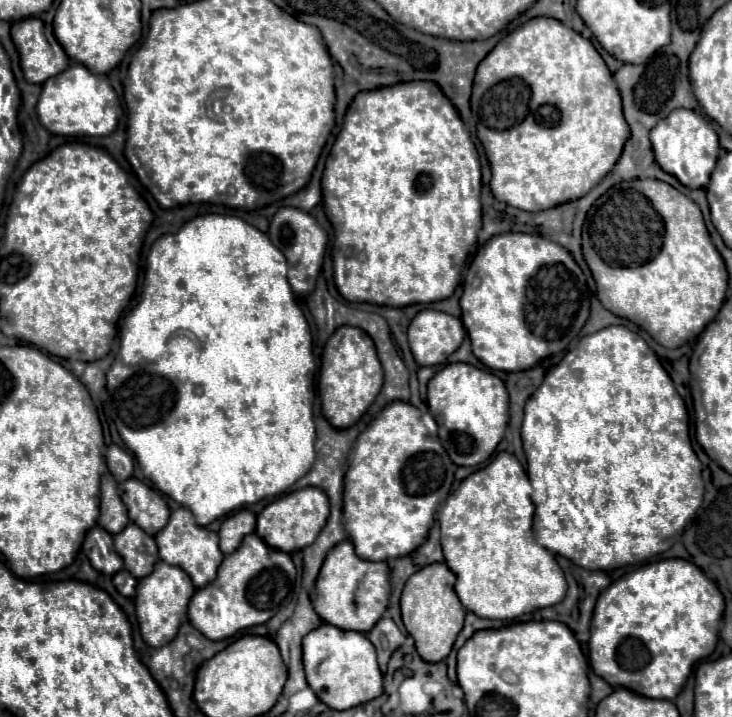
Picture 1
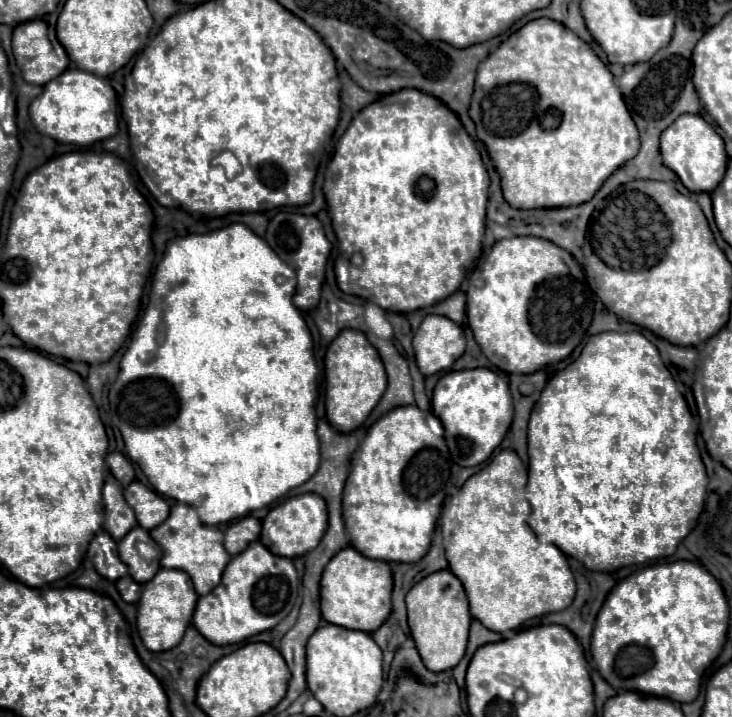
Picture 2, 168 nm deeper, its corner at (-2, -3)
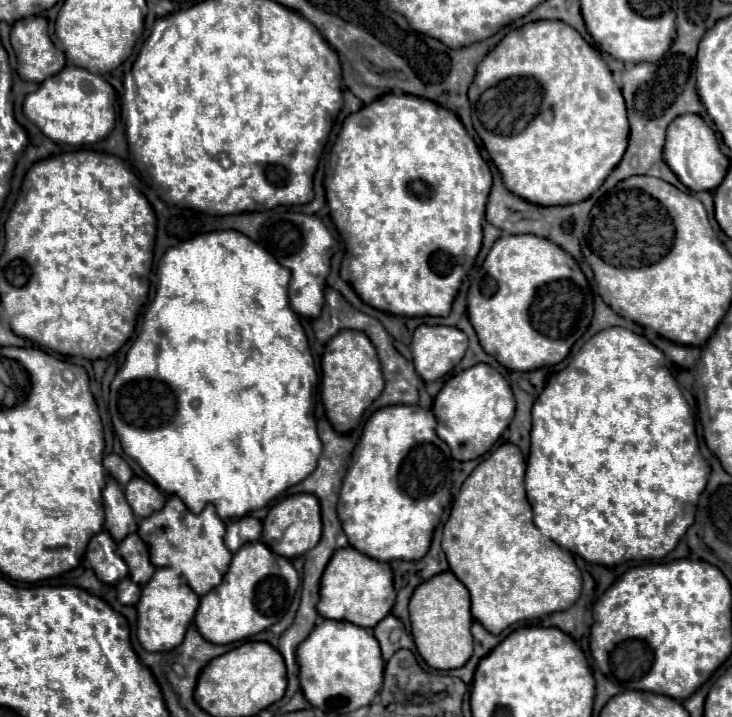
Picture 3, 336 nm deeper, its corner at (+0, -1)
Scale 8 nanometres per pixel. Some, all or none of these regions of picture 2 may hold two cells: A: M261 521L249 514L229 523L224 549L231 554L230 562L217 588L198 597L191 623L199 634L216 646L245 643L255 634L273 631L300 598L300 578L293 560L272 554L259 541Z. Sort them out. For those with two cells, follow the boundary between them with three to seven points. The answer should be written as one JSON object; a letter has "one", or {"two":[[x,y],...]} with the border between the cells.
{"A":{"two":[[258,540],[252,541],[231,557]]}}

